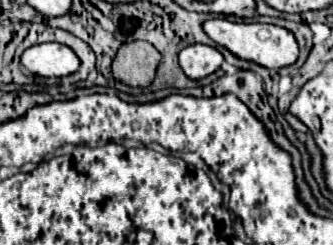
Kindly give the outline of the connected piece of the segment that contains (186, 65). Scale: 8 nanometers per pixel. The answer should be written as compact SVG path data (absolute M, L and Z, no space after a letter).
M191 44L179 52L179 64L189 78L203 78L215 72L223 62L223 54L205 44Z

